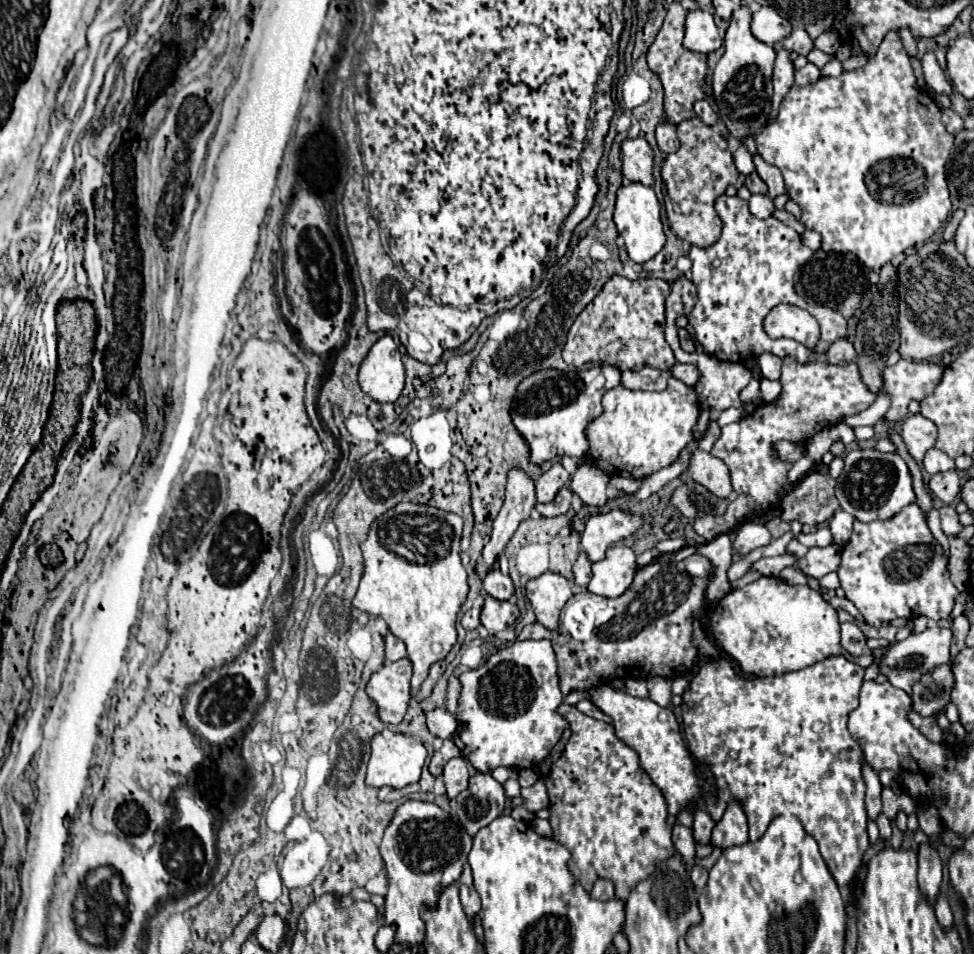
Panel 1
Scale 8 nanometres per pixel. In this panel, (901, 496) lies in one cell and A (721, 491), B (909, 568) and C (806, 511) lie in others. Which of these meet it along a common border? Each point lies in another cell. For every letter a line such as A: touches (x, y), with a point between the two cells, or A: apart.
A: apart
B: touches (882, 519)
C: touches (835, 495)

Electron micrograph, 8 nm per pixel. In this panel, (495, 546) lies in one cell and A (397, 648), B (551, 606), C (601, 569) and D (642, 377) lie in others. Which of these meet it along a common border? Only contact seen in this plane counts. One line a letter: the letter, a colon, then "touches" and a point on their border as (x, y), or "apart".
A: apart
B: apart
C: apart
D: apart

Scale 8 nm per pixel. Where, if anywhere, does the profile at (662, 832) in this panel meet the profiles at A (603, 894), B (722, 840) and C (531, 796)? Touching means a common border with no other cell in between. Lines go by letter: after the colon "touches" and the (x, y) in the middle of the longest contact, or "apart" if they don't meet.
A: touches (609, 880)
B: apart
C: touches (547, 792)

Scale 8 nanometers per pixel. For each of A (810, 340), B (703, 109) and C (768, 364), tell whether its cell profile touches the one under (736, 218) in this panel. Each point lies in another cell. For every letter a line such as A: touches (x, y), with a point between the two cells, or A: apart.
A: touches (791, 337)
B: apart
C: touches (772, 353)

